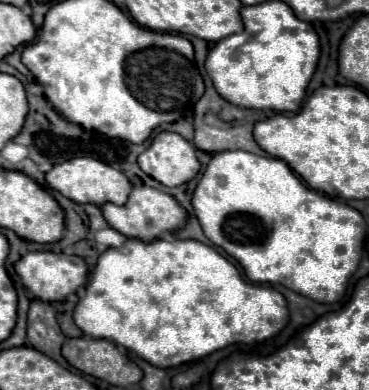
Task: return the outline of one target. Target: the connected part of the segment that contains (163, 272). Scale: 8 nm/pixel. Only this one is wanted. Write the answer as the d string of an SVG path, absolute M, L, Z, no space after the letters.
M163 237L152 244L130 238L124 250L106 250L74 310L76 326L90 338L110 340L158 368L176 368L200 360L230 344L262 344L282 332L288 322L284 296L268 286L246 282L238 268L212 246L196 240Z

